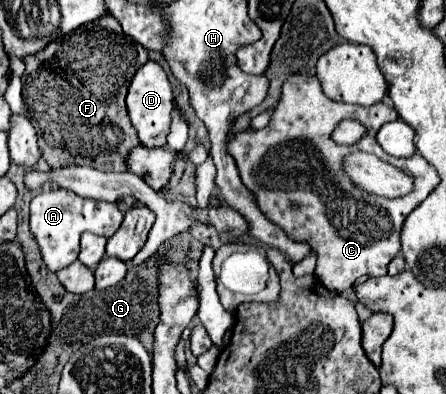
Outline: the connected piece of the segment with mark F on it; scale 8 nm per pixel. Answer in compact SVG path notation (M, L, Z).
M104 16L96 22L84 24L70 34L52 40L52 44L46 44L46 48L42 48L40 52L24 58L26 72L22 76L22 96L26 104L26 118L38 130L38 146L52 170L70 164L92 166L106 172L126 170L126 152L140 144L138 132L128 118L126 94L134 74L146 60L146 48L142 44L136 44L136 40L132 40L128 34L124 34L120 24L112 16Z

